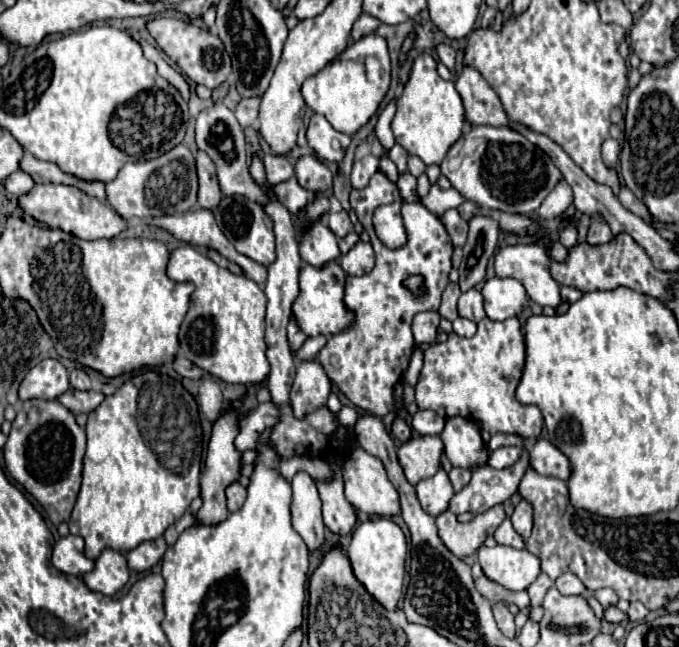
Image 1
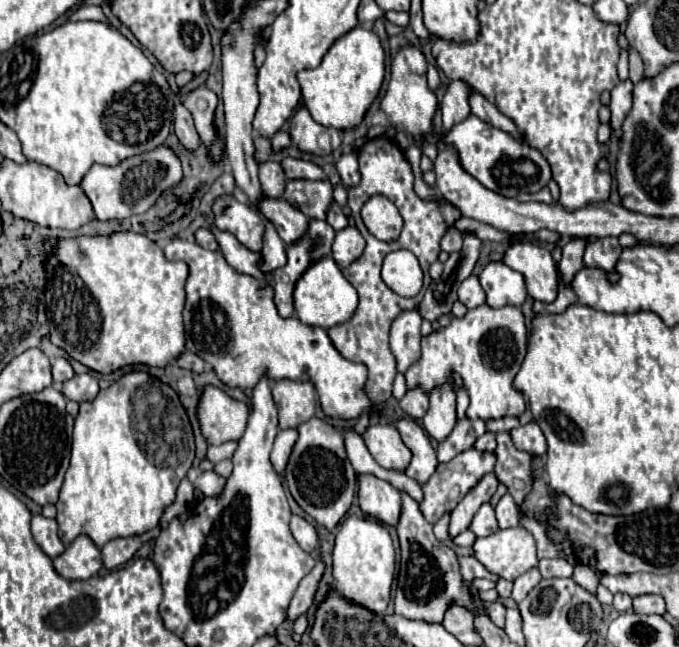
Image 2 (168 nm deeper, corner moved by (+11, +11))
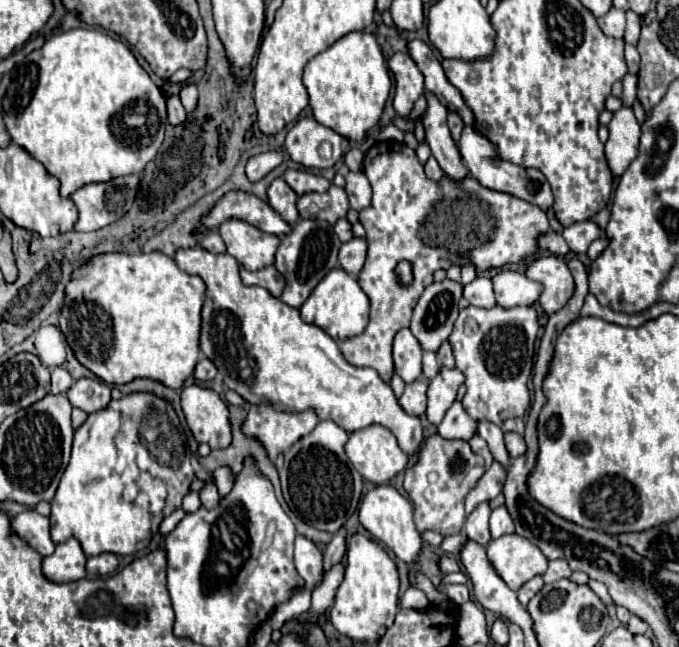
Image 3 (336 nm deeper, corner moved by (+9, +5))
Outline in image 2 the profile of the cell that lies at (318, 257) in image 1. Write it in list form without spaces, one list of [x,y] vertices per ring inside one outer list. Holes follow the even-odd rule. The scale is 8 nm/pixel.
[[[261,198],[255,204],[255,210],[277,228],[277,234],[287,246],[293,244],[293,240],[297,240],[297,236],[305,232],[305,224],[309,224],[307,216],[301,216],[301,212],[297,212],[297,208],[293,208],[285,200]]]

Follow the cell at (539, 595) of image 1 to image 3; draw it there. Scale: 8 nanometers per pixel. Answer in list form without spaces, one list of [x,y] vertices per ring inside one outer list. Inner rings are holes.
[[[535,576],[535,578],[531,578],[529,582],[525,582],[525,584],[521,586],[521,590],[519,590],[519,602],[521,602],[521,606],[525,608],[527,602],[529,602],[541,588],[543,588],[543,578],[541,578],[541,576]]]

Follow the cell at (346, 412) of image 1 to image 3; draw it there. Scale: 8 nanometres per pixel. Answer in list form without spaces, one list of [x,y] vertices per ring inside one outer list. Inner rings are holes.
[[[493,462],[487,468],[487,472],[481,476],[477,486],[467,494],[467,498],[465,498],[465,514],[469,516],[481,502],[493,500],[503,490],[505,478],[507,478],[505,468],[499,462]]]

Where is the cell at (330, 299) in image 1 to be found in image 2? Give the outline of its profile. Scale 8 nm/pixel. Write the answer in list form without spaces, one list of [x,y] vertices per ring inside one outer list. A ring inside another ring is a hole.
[[[331,256],[319,260],[313,264],[297,282],[295,286],[295,314],[297,318],[307,324],[307,326],[321,326],[321,328],[331,328],[341,322],[347,322],[357,308],[359,296],[357,290],[351,286],[351,282],[343,276],[339,266]]]

